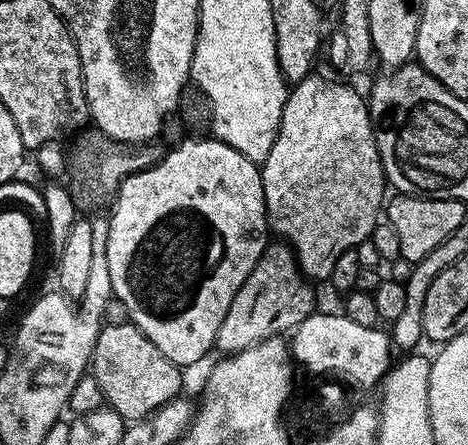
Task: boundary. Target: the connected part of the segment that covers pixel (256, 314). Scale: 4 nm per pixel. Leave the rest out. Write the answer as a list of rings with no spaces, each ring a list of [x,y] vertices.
[[[267,244],[256,267],[252,267],[248,279],[244,279],[240,291],[236,291],[228,307],[228,315],[224,315],[224,323],[220,323],[216,342],[219,354],[239,353],[267,341],[270,337],[285,334],[285,329],[293,330],[305,317],[315,312],[314,293],[309,289],[311,286],[300,276],[294,250],[289,244],[277,244]]]

